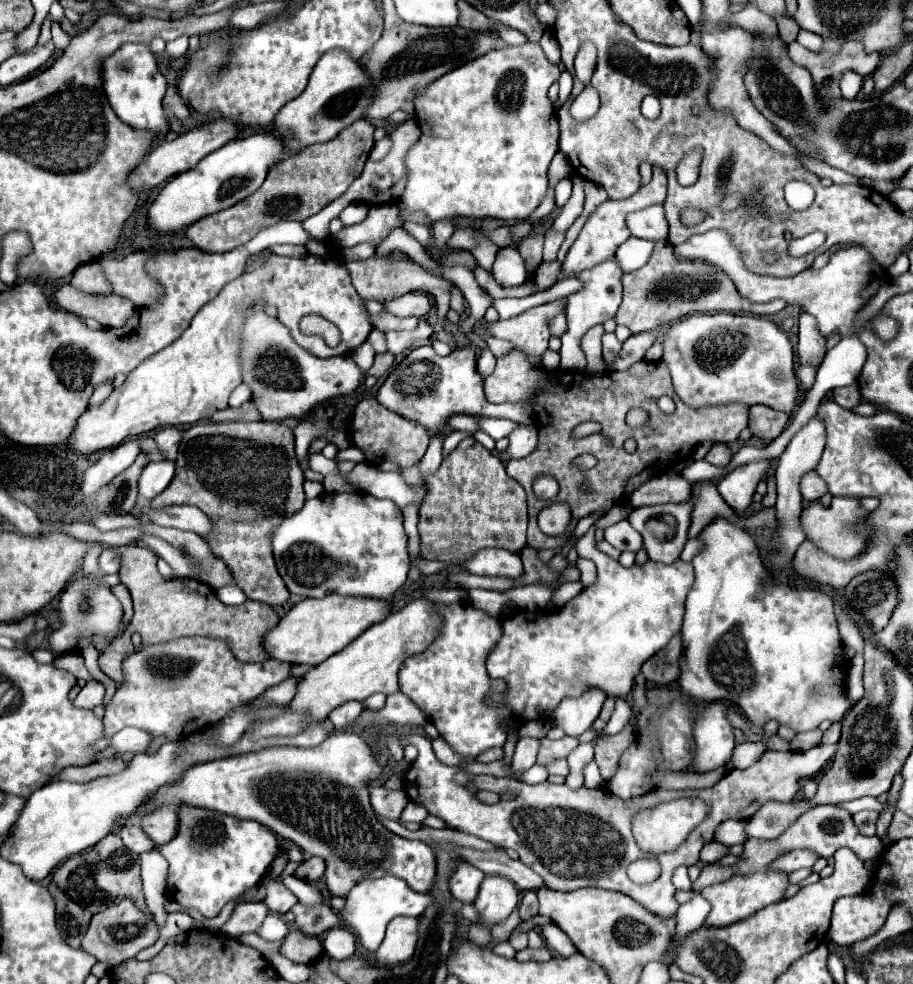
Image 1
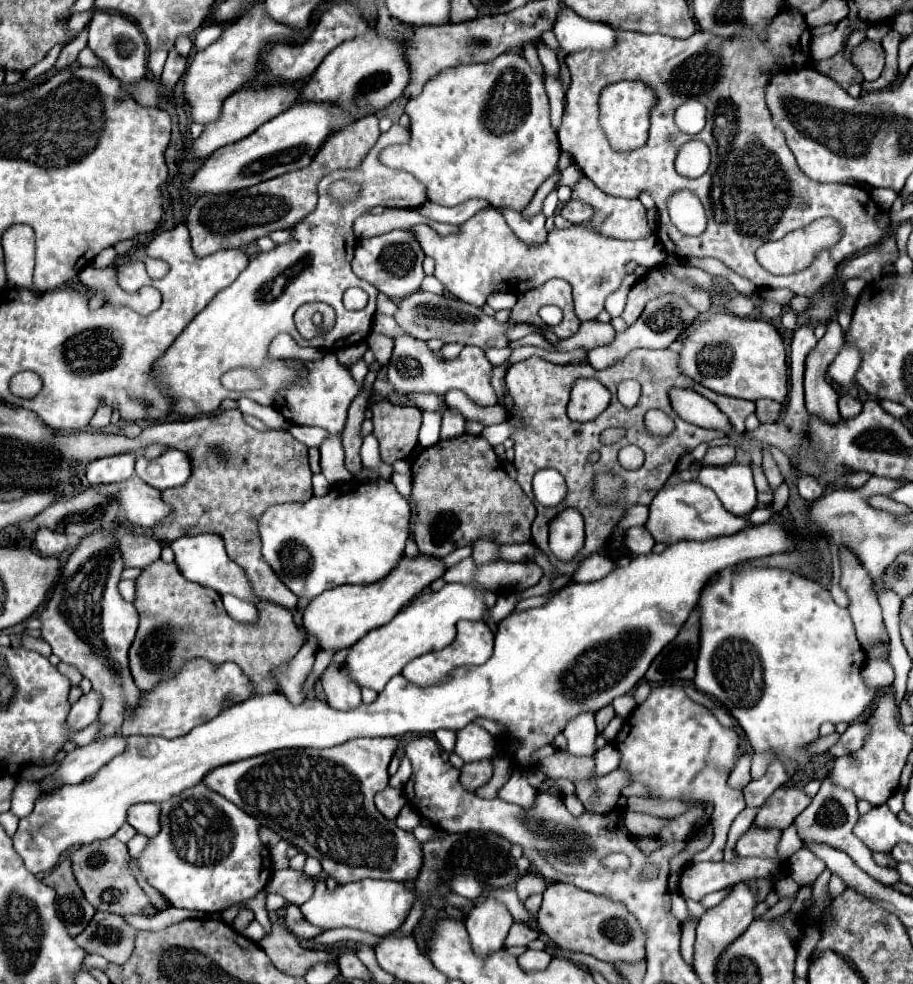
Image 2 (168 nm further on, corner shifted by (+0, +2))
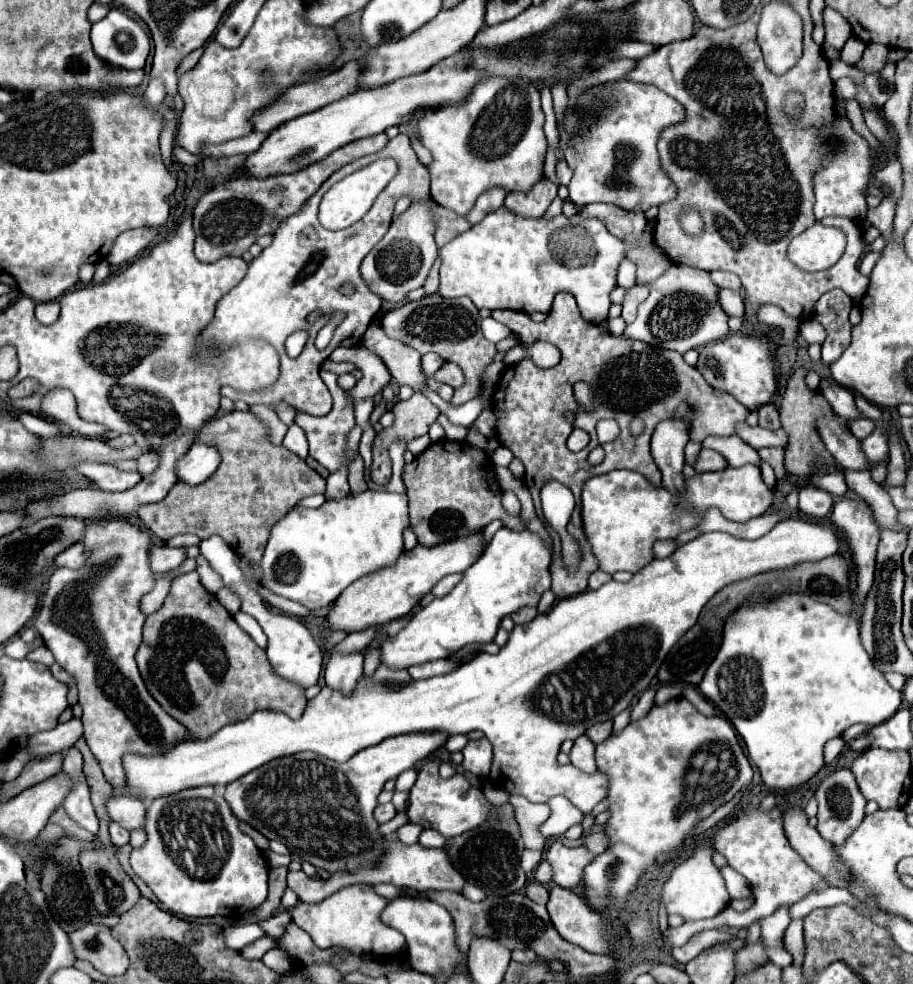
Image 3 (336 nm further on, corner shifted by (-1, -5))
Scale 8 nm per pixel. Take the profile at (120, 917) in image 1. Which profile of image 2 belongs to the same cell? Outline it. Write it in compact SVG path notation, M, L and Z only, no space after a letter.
M97 912L89 926L75 936L75 942L87 954L99 954L113 964L129 960L135 942L135 928L131 928L121 916Z

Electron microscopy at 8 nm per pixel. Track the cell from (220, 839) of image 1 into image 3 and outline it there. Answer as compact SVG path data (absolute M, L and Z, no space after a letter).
M196 787L196 789L184 789L180 793L174 793L174 795L168 795L168 797L160 797L156 801L150 803L148 807L148 821L146 821L146 835L148 835L148 841L140 847L140 849L134 849L132 855L130 855L130 865L134 869L134 873L152 889L152 893L158 897L158 901L162 905L166 905L170 911L178 913L178 915L186 915L186 917L212 917L212 915L222 915L222 917L234 917L240 909L242 913L248 911L248 909L254 909L258 907L266 895L268 895L268 863L266 863L266 857L264 853L254 845L254 841L244 835L240 831L240 821L236 819L236 815L232 813L230 805L224 801L224 797L220 793L216 793L214 787Z

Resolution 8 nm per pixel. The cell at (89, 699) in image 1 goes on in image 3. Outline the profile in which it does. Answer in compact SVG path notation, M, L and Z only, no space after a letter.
M74 717L50 731L36 733L36 737L32 737L32 741L28 743L28 751L36 755L52 755L68 751L82 737L82 729L84 729L82 721Z

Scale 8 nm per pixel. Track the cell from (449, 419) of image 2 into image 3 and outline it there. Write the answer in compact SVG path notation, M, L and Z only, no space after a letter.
M424 387L422 391L424 391L424 395L440 409L440 413L444 413L454 425L470 427L472 421L474 421L474 419L478 417L478 413L480 413L480 401L476 401L476 399L472 399L472 401L468 401L468 403L464 403L464 405L452 405L452 403L448 403L448 401L444 401L440 395L432 393L428 387Z

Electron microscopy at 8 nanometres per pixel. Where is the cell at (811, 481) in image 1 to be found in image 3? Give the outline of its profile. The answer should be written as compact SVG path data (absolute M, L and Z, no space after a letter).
M814 485L800 487L800 511L810 517L826 517L834 505L834 497Z

